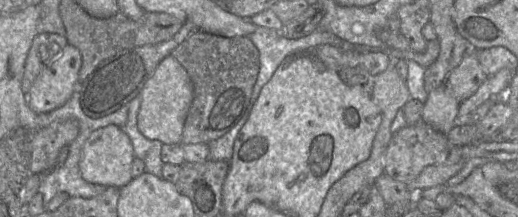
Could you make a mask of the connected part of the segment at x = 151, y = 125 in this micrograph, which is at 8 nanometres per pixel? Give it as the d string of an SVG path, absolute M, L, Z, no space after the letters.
M172 55L167 56L146 82L140 96L137 120L140 132L163 144L181 144L184 123L194 97L193 84L184 67Z

